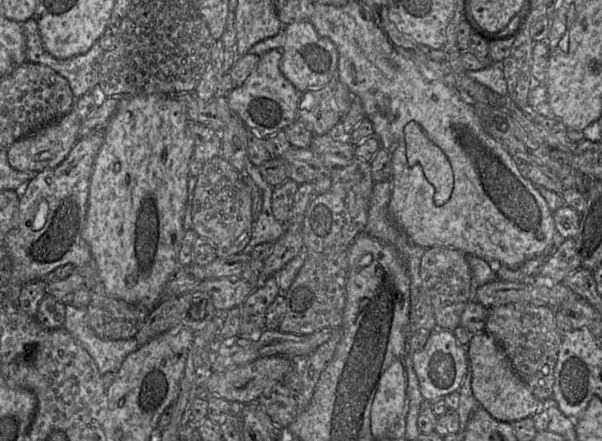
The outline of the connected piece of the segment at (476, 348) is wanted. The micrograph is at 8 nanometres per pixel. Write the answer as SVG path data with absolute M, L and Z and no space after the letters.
M477 333L471 337L465 348L472 373L472 393L480 406L494 419L514 422L531 417L539 411L543 401L537 399L515 373L506 354L492 337L485 333Z

